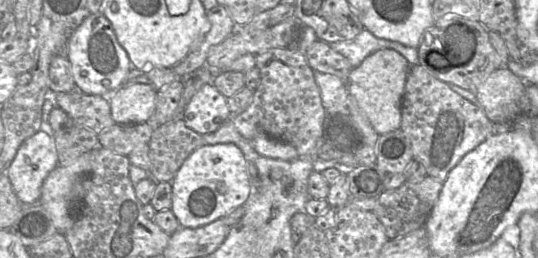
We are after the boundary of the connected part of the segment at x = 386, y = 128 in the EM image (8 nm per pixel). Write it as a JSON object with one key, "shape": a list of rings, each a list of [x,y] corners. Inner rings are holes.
{"shape":[[[380,49],[350,72],[346,81],[348,91],[379,135],[401,129],[402,101],[410,67],[397,51]]]}

